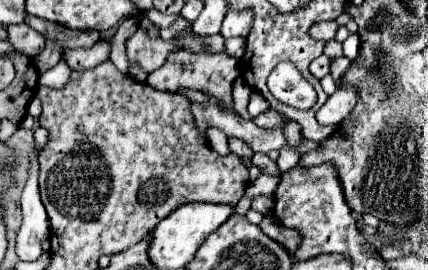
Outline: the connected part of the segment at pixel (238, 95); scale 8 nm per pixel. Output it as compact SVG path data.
M238 77L236 81L234 81L234 87L232 87L232 95L234 95L234 109L238 111L238 115L242 115L245 120L251 120L251 116L248 115L248 109L246 109L246 105L248 105L248 97L250 97L250 85L246 85L244 83L244 79L242 77Z

